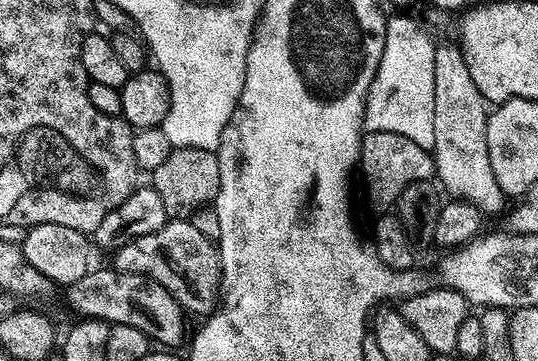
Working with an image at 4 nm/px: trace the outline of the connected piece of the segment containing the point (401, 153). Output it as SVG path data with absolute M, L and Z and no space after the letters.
M386 130L365 131L360 137L358 172L364 175L364 192L368 195L368 204L373 208L373 213L384 214L395 205L410 182L433 179L434 161L429 149L418 146L418 142L410 142L410 138L402 138L402 134Z

